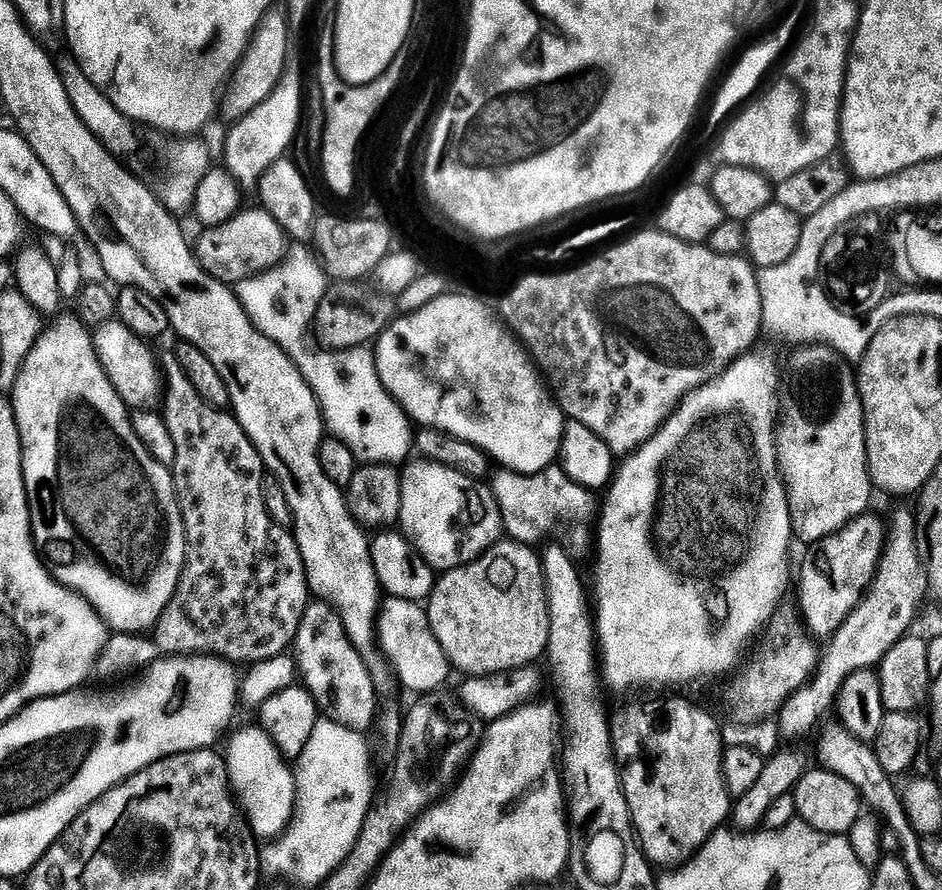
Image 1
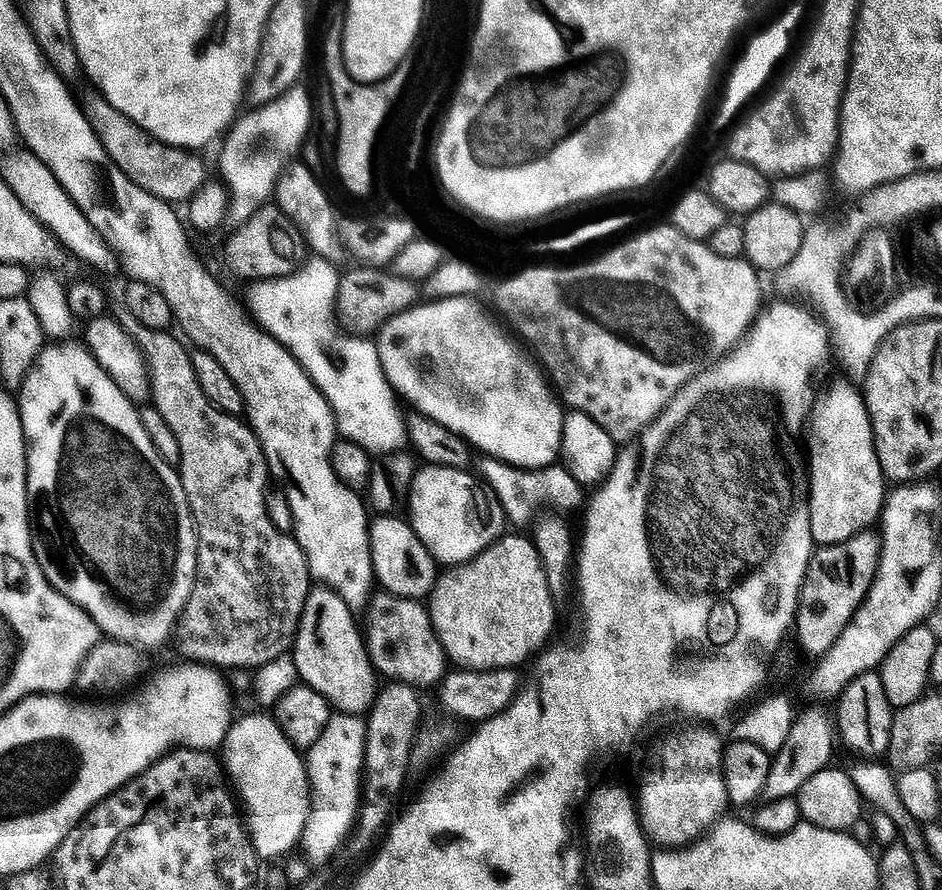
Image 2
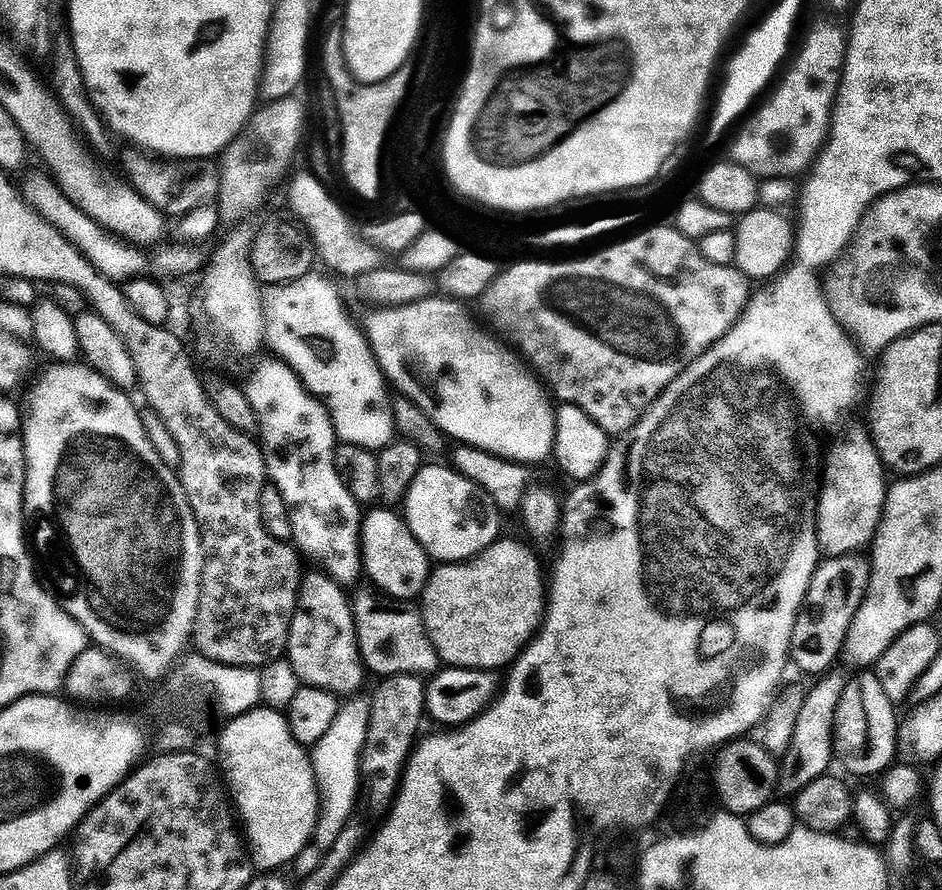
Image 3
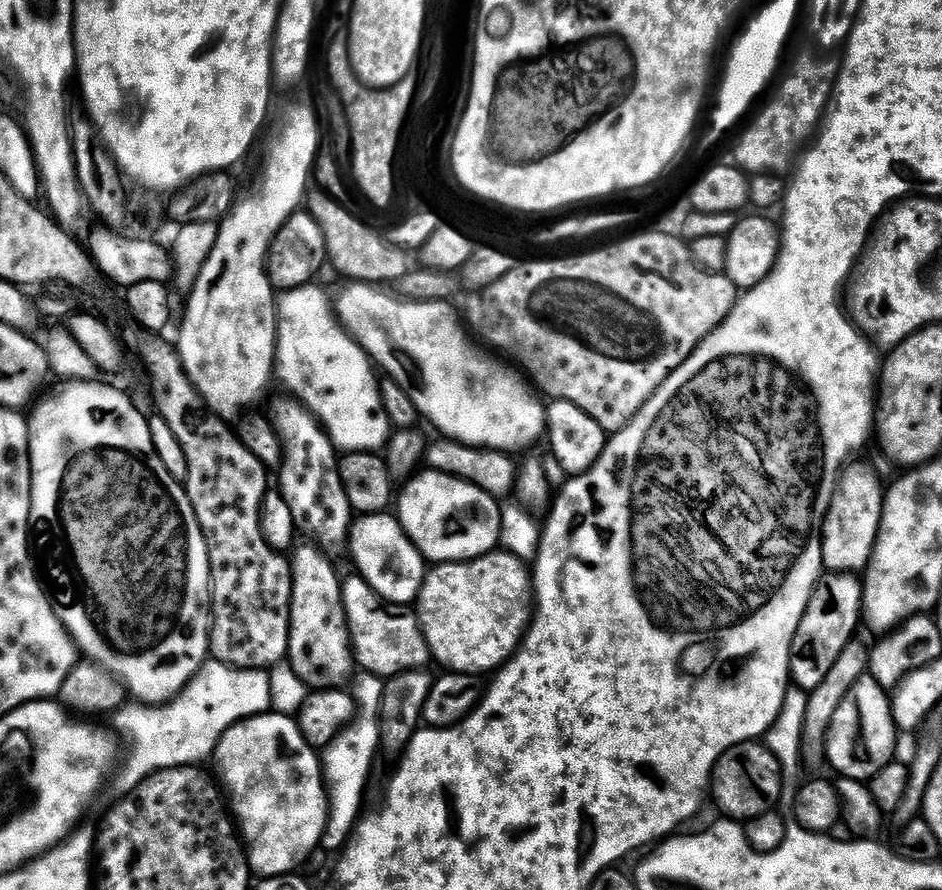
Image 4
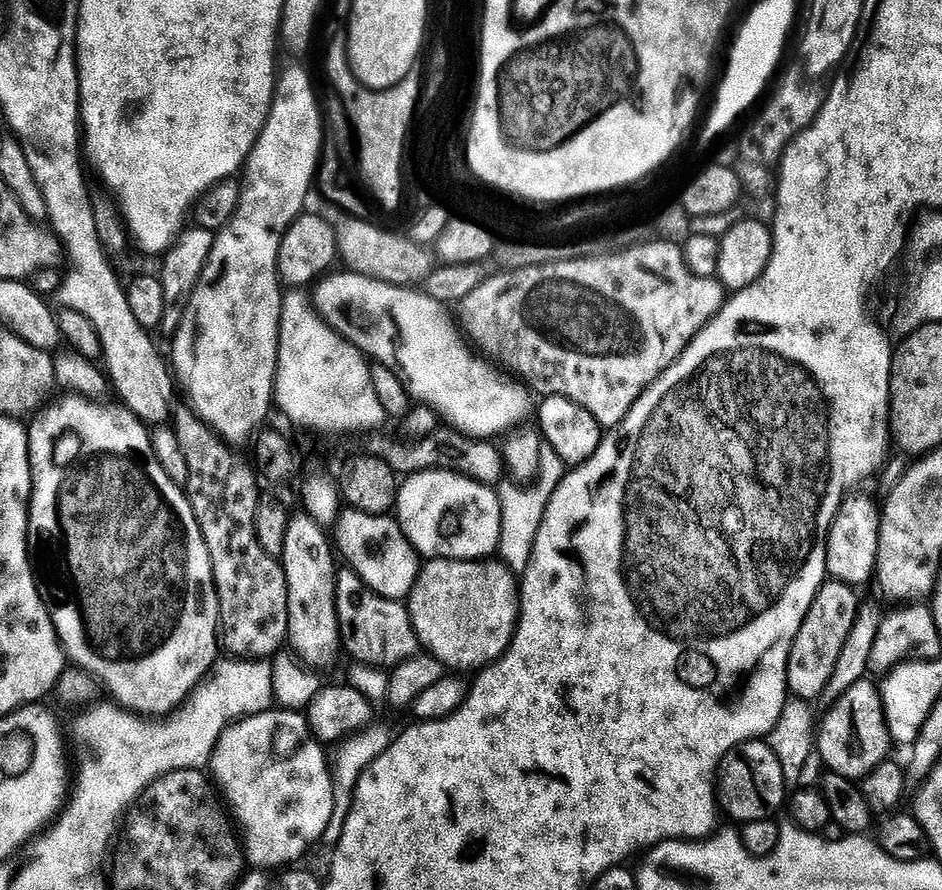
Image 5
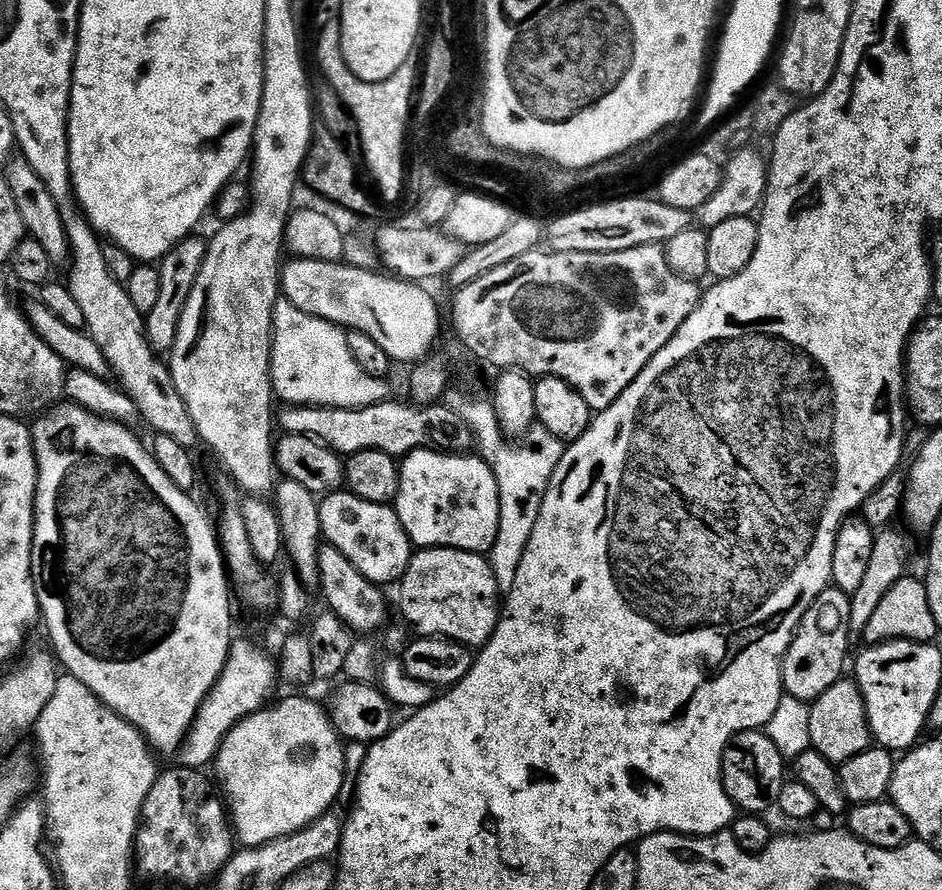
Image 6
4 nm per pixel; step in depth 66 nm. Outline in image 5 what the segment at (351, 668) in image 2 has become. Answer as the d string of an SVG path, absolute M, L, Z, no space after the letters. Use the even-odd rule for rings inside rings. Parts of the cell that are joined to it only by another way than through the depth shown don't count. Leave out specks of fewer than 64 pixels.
M288 544L288 567L284 569L288 583L288 638L291 651L309 669L321 670L342 648L340 623L336 609L336 574L338 560L329 544Z

